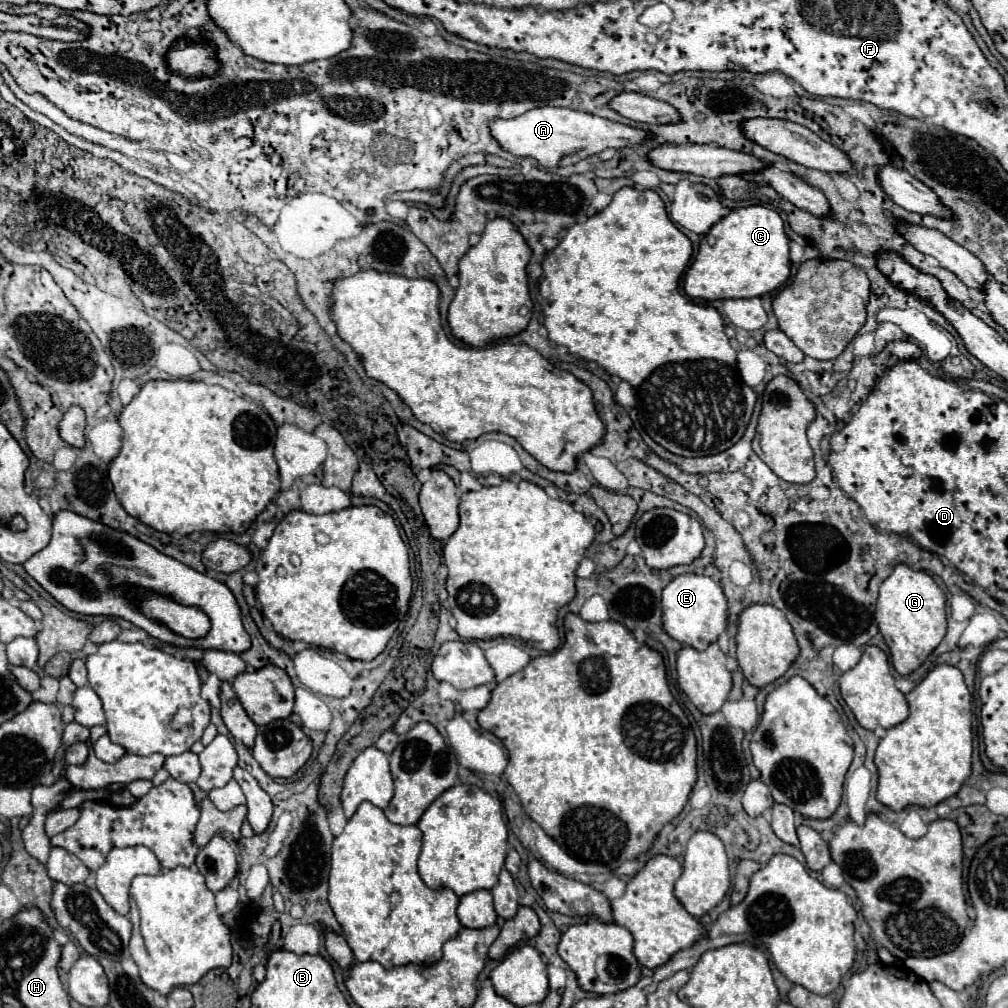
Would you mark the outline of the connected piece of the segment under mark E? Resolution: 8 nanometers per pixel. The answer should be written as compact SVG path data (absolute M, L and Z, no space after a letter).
M682 574L674 578L662 592L664 630L680 644L706 650L728 628L728 602L722 586L702 574Z

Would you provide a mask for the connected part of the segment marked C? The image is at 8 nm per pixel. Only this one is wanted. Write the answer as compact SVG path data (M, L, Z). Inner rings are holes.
M754 204L732 210L702 236L698 254L684 274L684 292L692 298L756 298L780 288L790 276L788 238L776 210Z

